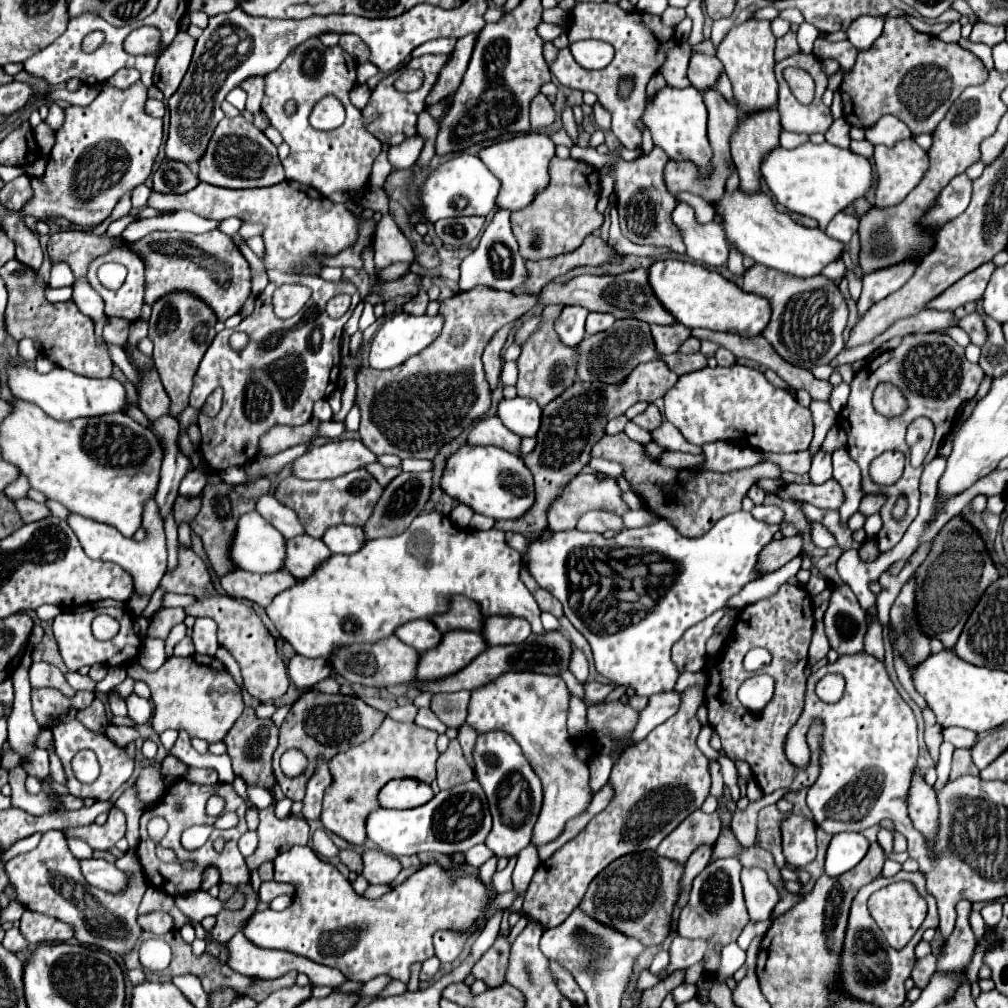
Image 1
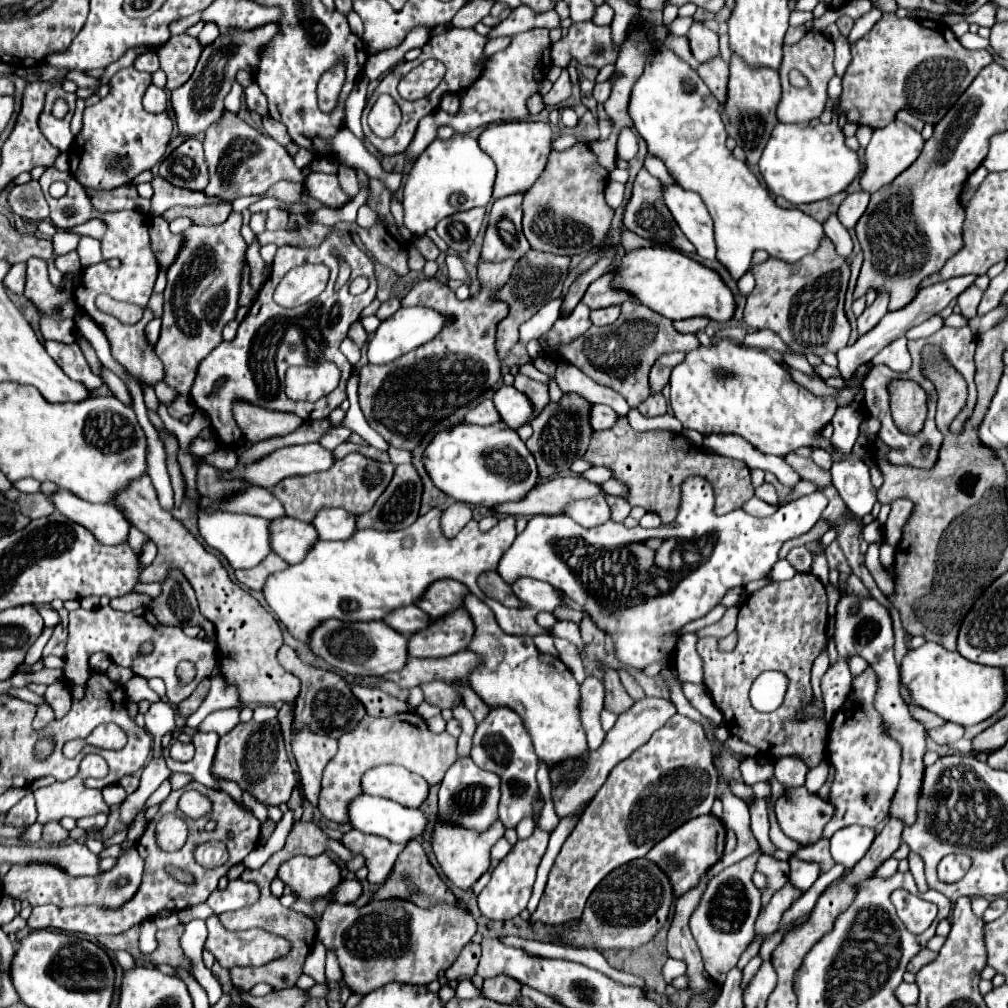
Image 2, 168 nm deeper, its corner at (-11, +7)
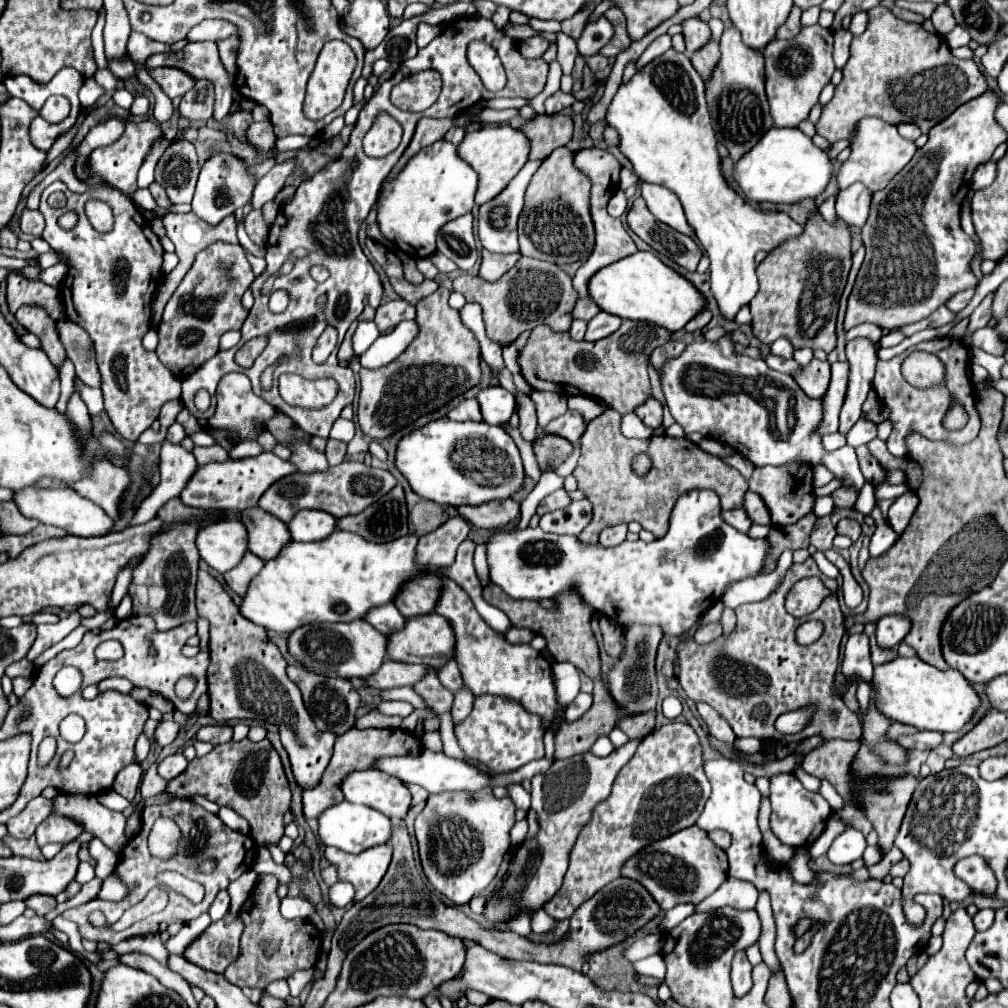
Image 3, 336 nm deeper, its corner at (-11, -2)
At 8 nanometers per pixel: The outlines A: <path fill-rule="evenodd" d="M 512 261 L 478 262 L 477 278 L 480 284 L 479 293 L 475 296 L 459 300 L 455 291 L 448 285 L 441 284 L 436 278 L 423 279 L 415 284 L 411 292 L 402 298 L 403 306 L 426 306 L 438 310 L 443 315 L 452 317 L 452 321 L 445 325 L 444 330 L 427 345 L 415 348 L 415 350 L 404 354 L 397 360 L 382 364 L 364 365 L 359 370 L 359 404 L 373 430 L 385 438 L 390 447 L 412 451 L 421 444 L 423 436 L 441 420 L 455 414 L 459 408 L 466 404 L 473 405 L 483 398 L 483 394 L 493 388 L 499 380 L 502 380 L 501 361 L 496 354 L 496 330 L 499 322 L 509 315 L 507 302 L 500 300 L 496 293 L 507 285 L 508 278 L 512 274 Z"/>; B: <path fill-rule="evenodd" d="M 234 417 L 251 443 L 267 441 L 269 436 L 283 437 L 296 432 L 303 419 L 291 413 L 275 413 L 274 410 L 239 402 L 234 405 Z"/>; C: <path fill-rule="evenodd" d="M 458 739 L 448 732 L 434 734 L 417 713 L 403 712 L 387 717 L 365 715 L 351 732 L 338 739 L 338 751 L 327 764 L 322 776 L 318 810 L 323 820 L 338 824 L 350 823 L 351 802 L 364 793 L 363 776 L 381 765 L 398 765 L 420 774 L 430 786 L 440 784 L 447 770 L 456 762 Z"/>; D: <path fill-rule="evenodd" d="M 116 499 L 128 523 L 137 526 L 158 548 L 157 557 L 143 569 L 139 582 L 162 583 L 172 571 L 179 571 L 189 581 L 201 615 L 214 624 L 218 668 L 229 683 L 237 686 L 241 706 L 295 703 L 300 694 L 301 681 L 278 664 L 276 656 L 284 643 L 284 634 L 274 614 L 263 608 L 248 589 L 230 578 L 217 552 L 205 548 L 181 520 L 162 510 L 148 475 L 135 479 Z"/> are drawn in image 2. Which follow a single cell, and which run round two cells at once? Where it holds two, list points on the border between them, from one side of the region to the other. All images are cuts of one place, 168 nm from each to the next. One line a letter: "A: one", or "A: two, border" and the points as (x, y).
A: one
B: one
C: one
D: one

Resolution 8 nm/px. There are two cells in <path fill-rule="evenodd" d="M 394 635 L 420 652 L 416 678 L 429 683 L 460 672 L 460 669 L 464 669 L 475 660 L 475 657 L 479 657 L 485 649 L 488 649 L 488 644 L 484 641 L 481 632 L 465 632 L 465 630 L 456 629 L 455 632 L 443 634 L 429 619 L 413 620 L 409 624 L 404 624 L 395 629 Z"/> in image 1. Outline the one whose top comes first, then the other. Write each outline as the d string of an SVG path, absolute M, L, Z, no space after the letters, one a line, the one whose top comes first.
M424 619L413 620L409 624L400 626L395 629L394 635L406 645L423 652L436 648L436 645L442 640L443 633L440 633L440 630L436 629L429 619Z
M456 629L443 634L436 648L420 652L416 678L429 683L443 680L471 664L485 649L488 649L488 644L481 632Z

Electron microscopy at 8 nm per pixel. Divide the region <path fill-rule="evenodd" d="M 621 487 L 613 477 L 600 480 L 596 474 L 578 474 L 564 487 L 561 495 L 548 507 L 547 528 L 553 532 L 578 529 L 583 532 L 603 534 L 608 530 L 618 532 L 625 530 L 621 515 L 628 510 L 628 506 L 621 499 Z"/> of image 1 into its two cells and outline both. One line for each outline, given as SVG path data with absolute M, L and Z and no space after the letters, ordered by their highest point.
M578 474L564 487L561 495L548 507L546 513L547 528L553 532L574 529L582 514L593 510L603 510L621 516L629 508L621 499L622 492L621 487L618 486L613 477L600 480L596 474Z
M593 510L583 513L575 528L578 531L600 534L608 530L615 531L616 534L625 530L621 516L603 510Z

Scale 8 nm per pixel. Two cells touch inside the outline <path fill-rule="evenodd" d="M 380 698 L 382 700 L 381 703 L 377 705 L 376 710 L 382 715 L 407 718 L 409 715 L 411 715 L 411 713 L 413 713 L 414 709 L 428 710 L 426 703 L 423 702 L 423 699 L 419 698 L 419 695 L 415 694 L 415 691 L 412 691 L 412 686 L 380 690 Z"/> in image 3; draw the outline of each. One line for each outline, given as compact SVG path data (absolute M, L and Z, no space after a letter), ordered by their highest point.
M412 686L380 690L380 698L386 701L395 700L407 702L412 705L414 709L428 710L423 699L419 698L419 695L415 694L415 691L412 691Z
M381 700L381 703L376 708L379 714L388 716L397 716L400 718L407 718L413 713L414 708L407 702L403 701L386 701Z

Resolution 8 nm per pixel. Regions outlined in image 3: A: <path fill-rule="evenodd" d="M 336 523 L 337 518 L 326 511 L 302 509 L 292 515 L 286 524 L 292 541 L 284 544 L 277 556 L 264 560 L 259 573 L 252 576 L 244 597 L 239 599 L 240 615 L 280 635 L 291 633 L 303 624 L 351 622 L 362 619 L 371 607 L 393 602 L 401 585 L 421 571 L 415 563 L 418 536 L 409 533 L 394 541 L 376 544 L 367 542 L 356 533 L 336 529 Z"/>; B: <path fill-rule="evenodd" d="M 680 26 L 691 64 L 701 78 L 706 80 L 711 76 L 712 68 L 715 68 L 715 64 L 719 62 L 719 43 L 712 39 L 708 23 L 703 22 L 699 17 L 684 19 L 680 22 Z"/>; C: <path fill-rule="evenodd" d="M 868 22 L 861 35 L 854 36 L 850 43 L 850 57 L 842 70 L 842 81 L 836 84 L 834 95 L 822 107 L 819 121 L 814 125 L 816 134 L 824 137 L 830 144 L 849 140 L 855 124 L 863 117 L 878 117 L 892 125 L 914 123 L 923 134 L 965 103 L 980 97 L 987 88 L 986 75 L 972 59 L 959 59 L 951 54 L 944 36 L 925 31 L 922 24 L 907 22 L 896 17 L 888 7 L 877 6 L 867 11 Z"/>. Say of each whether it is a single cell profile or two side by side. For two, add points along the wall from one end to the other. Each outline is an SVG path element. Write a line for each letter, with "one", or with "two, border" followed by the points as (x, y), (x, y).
A: two, border (335, 529), (322, 539), (310, 541), (292, 540)
B: two, border (711, 38), (700, 46), (689, 55)
C: one

